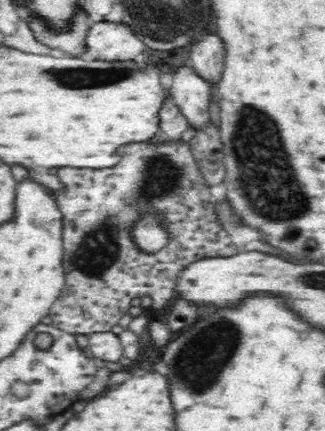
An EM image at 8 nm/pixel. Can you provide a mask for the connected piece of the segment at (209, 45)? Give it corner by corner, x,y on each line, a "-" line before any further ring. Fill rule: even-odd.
216,33
204,35
204,39
192,47
190,57
192,57
190,65
194,66
202,77
214,83
218,82
224,63
224,43
220,35

